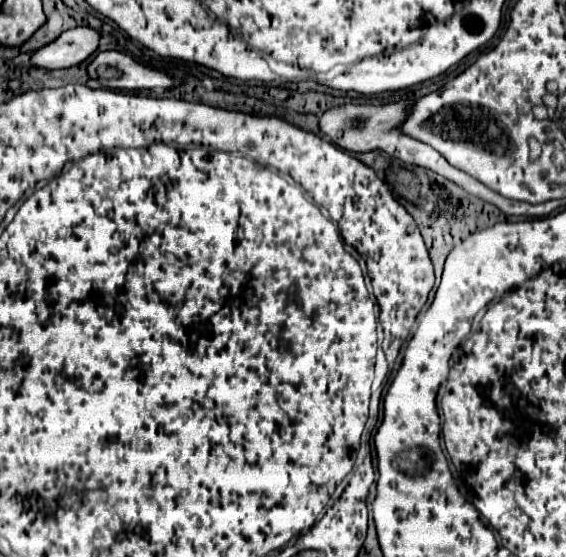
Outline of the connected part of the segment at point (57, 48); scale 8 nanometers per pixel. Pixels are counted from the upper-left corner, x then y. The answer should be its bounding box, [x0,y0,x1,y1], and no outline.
[30,27,98,69]

